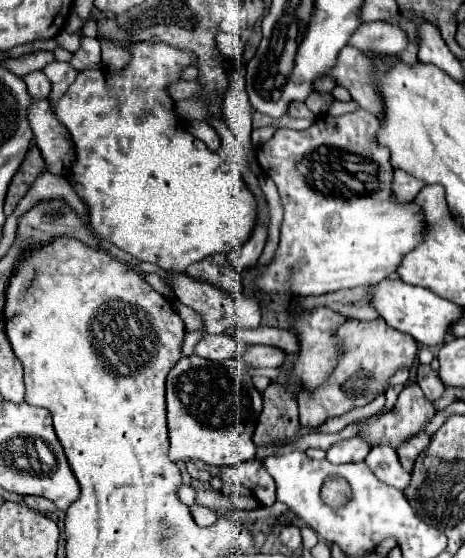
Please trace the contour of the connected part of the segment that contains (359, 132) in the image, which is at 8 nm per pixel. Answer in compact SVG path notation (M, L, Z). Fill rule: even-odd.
M362 108L332 118L332 116L322 116L318 118L318 122L314 126L310 126L308 130L292 130L292 128L278 128L276 134L272 136L272 140L268 140L266 144L262 144L256 150L258 162L264 168L264 172L276 182L278 186L278 194L280 194L280 202L284 208L284 222L280 226L280 244L272 256L272 260L266 266L258 266L252 270L250 274L250 282L254 288L266 292L266 294L286 294L286 296L320 296L320 294L328 294L328 292L336 292L342 288L356 288L356 286L370 286L376 284L378 280L388 278L392 272L396 272L400 260L418 246L418 242L422 240L422 232L424 232L424 224L422 224L422 216L418 214L418 208L412 202L406 204L398 204L392 200L392 192L390 192L390 180L392 180L392 168L390 168L390 154L386 152L386 148L378 146L376 142L376 130L378 130L378 118Z

